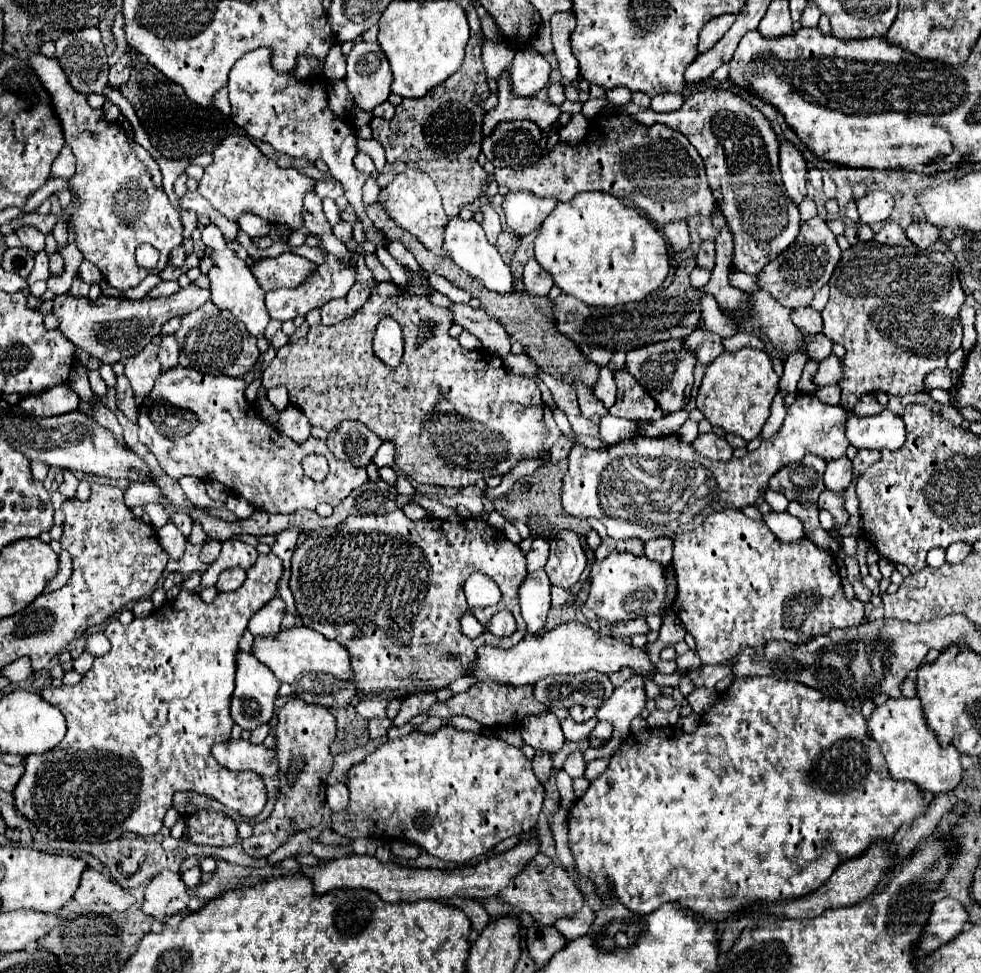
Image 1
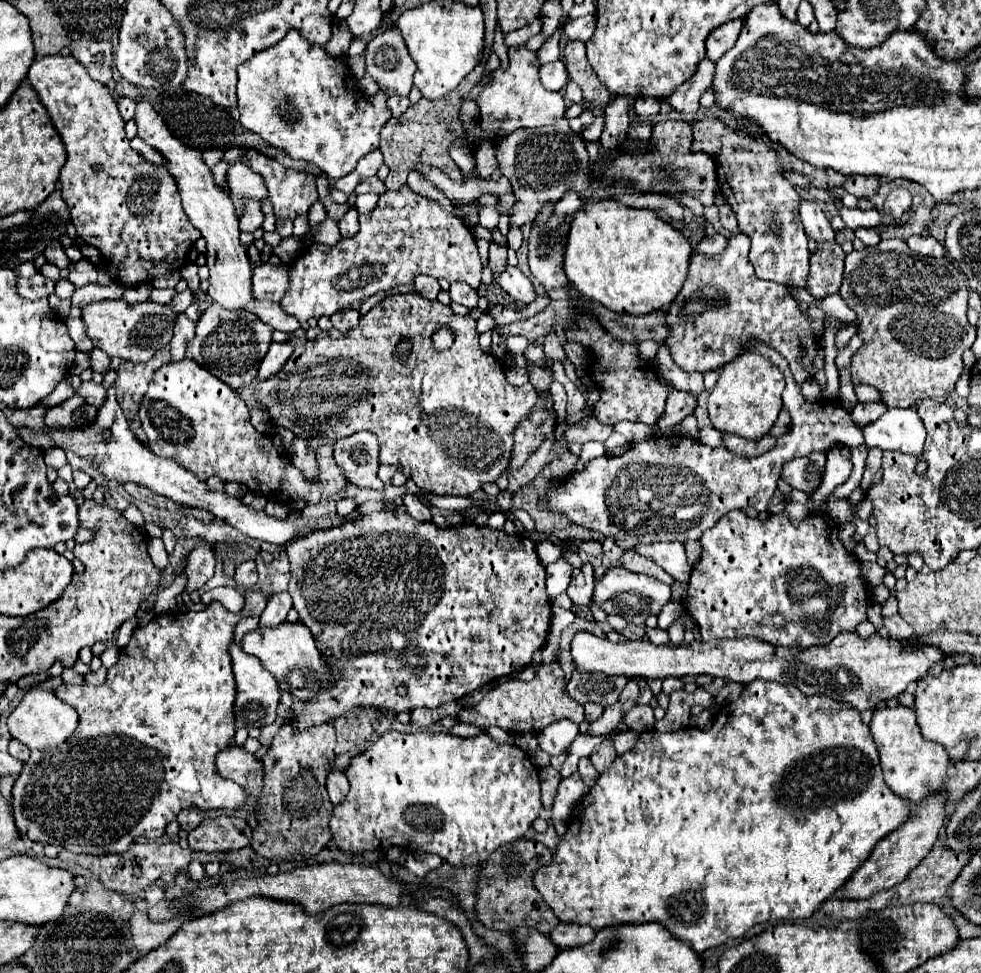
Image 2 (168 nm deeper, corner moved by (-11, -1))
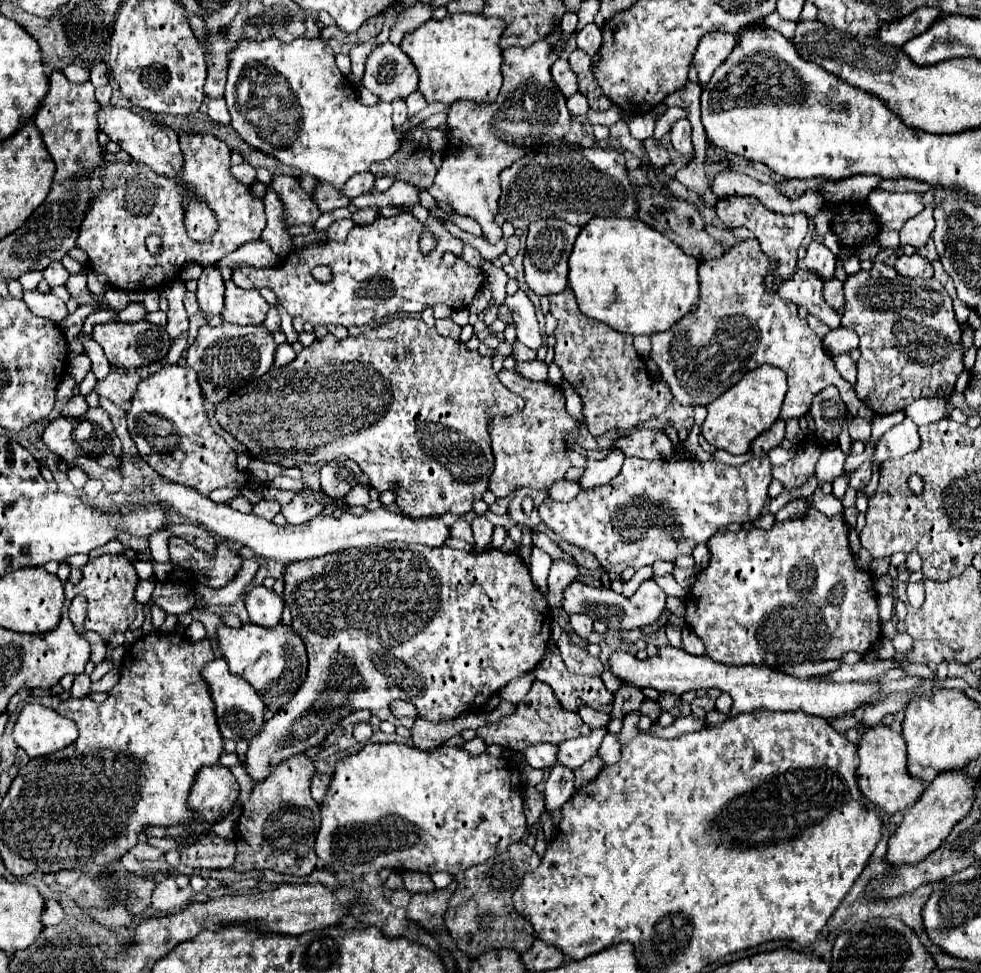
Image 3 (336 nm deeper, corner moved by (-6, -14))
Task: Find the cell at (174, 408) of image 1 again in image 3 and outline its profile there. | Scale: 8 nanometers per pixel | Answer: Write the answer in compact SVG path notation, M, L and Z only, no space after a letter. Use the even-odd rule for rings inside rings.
M185 364L165 366L139 382L127 412L127 428L141 458L151 468L171 482L195 488L203 496L235 482L239 476L235 468L237 456L223 438L213 434L203 410L203 392L195 370Z

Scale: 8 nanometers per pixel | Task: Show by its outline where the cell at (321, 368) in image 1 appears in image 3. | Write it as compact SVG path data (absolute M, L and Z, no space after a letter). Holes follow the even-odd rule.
M393 318L385 320L381 326L367 330L359 336L347 336L337 340L335 336L327 334L325 338L317 338L309 348L303 348L297 358L283 366L283 368L271 368L267 376L261 376L259 380L253 380L251 384L245 384L239 388L239 392L233 392L223 404L215 406L215 418L221 424L223 430L235 436L235 440L247 450L251 458L263 460L263 462L273 462L281 466L301 466L301 464L315 464L315 462L331 462L335 458L349 458L355 460L361 470L369 476L371 488L375 488L379 494L381 492L395 492L395 504L403 510L403 514L411 518L433 518L433 516L443 516L443 514L455 514L455 516L465 516L471 512L473 500L481 500L489 476L493 472L493 452L491 452L491 438L487 432L487 424L493 416L509 416L519 412L525 406L525 402L507 390L499 380L495 370L491 368L491 358L481 356L479 352L469 352L465 344L453 338L443 338L437 334L435 328L427 328L423 320L415 318Z

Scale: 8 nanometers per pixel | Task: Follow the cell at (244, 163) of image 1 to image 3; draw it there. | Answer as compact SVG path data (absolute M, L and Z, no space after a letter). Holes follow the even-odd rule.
M275 176L271 190L275 190L285 206L285 222L287 224L307 224L307 222L315 222L321 212L319 208L315 208L313 200L309 198L309 194L305 194L299 186L299 182L293 176Z

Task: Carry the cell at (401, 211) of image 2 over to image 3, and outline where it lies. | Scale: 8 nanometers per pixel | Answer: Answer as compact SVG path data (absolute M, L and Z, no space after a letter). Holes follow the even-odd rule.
M403 212L391 218L377 216L369 226L355 226L341 244L327 240L319 246L291 250L285 260L273 268L235 266L231 280L239 288L243 288L243 284L267 284L291 318L299 316L313 326L341 324L349 328L381 322L399 312L423 312L435 304L447 304L453 310L467 308L473 296L481 290L485 274L481 268L467 264L461 252L463 242L449 234L441 220L427 218L427 222L421 224L411 214ZM425 228L429 228L439 242L429 256L423 256L417 244ZM445 252L457 256L453 266L441 262ZM321 264L331 268L331 280L325 284L317 282L311 274L311 270Z

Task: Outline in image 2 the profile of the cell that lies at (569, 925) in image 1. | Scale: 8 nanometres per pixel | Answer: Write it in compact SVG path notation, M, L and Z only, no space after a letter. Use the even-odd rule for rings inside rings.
M558 923L556 929L550 933L550 939L560 947L560 949L570 949L578 945L586 945L594 939L596 931L592 927L584 925L570 925L570 923Z

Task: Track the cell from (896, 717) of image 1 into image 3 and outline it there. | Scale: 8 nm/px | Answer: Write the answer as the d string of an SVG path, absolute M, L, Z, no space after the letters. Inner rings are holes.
M881 724L869 728L857 744L857 756L859 756L859 764L855 774L857 774L859 790L869 802L881 808L881 812L887 812L891 816L891 814L909 810L917 802L917 798L923 792L923 782L909 776L907 772L905 740L899 730L881 726Z

